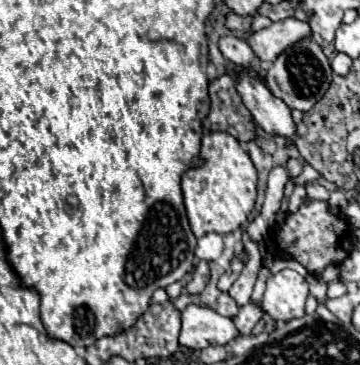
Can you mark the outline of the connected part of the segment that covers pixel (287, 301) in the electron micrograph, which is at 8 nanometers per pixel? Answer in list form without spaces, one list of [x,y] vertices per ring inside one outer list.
[[[282,270],[268,278],[262,300],[262,310],[274,320],[290,322],[304,316],[308,298],[308,282],[294,270]]]

